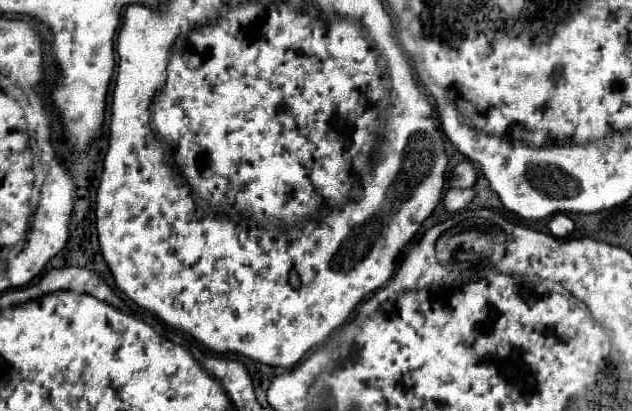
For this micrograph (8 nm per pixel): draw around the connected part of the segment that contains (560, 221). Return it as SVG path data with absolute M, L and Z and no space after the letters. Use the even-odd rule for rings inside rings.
M556 214L554 218L550 218L548 228L556 238L568 238L574 230L574 222L566 214Z

